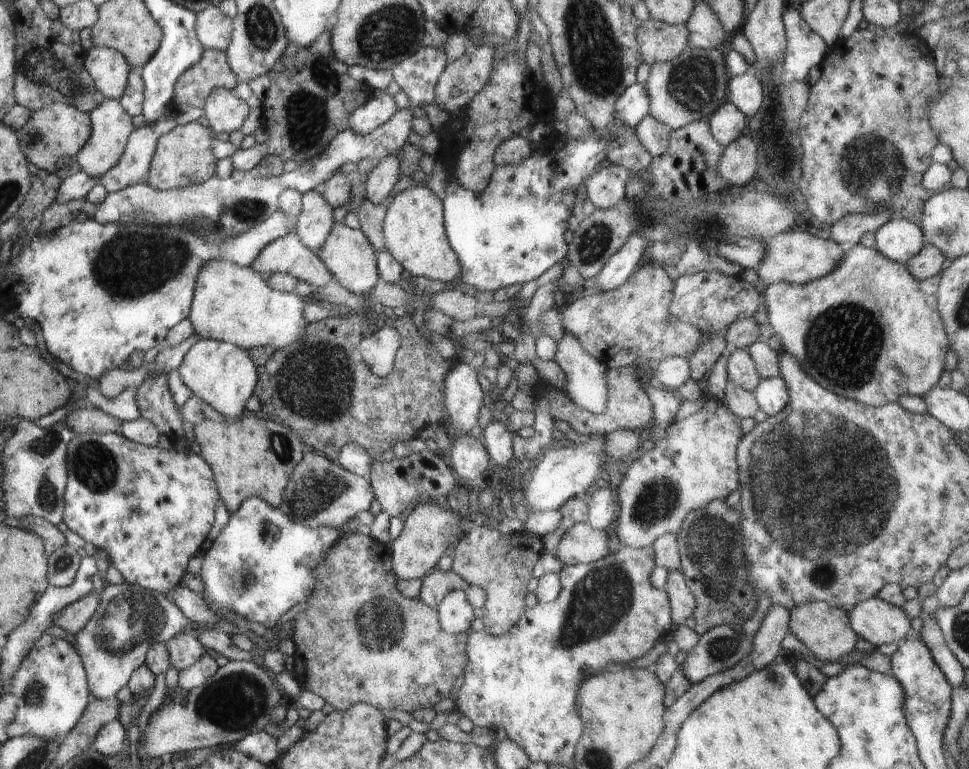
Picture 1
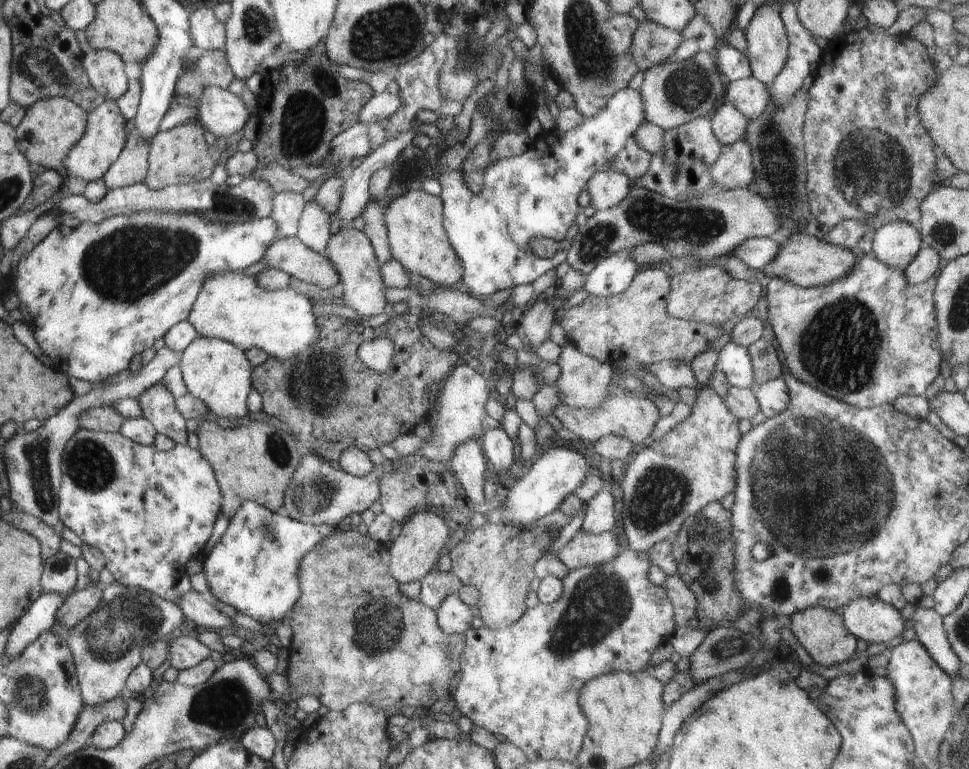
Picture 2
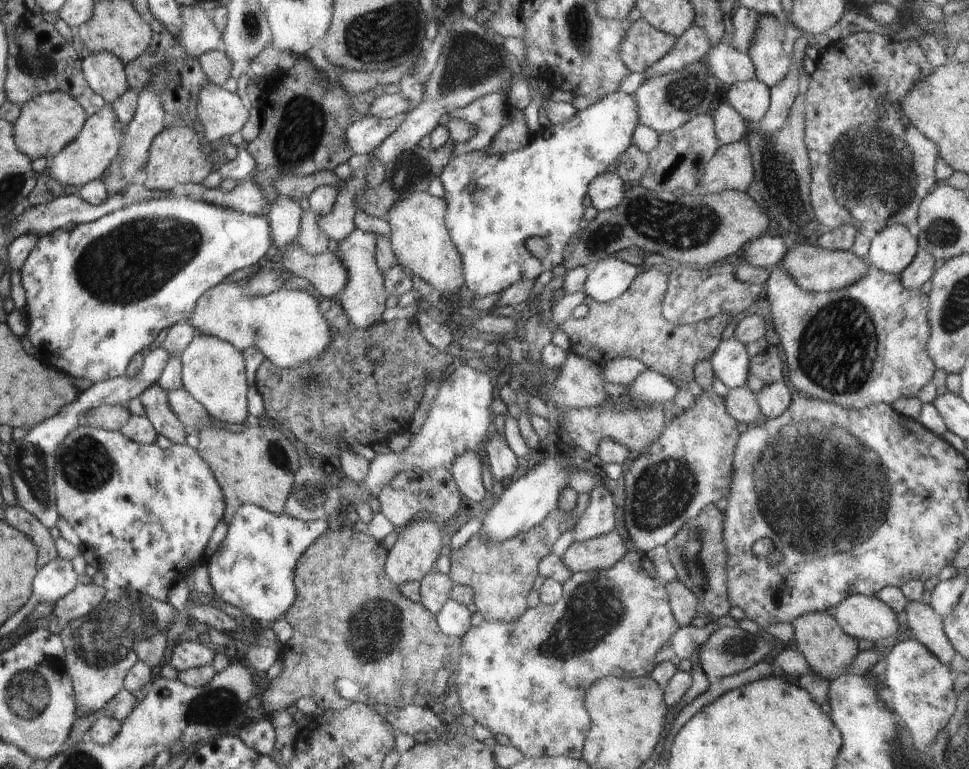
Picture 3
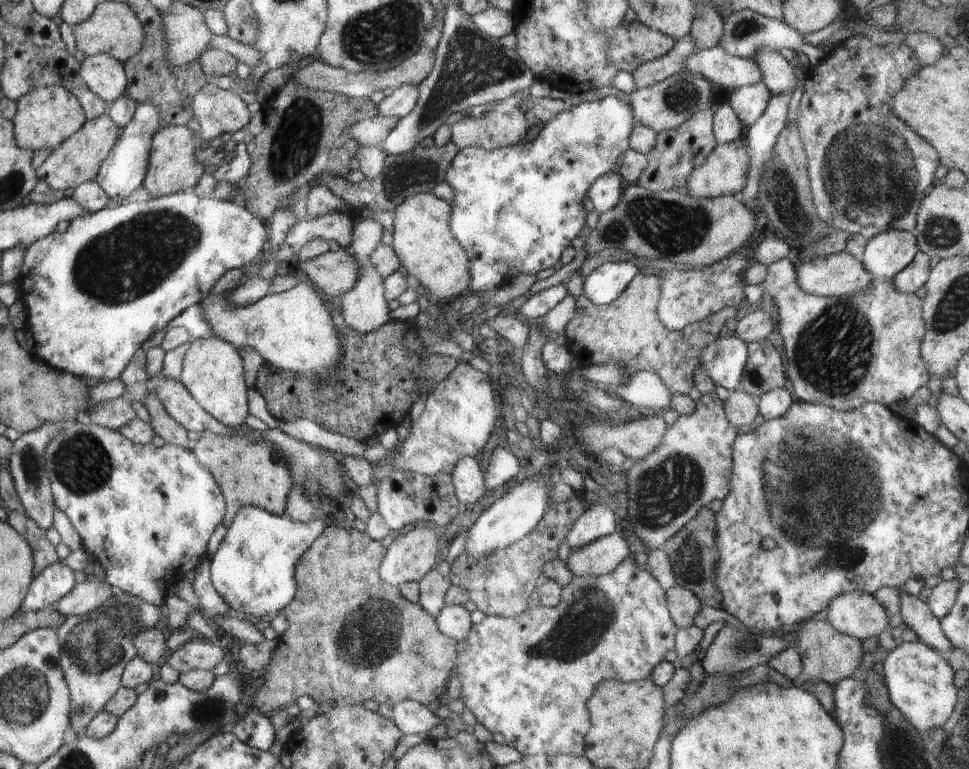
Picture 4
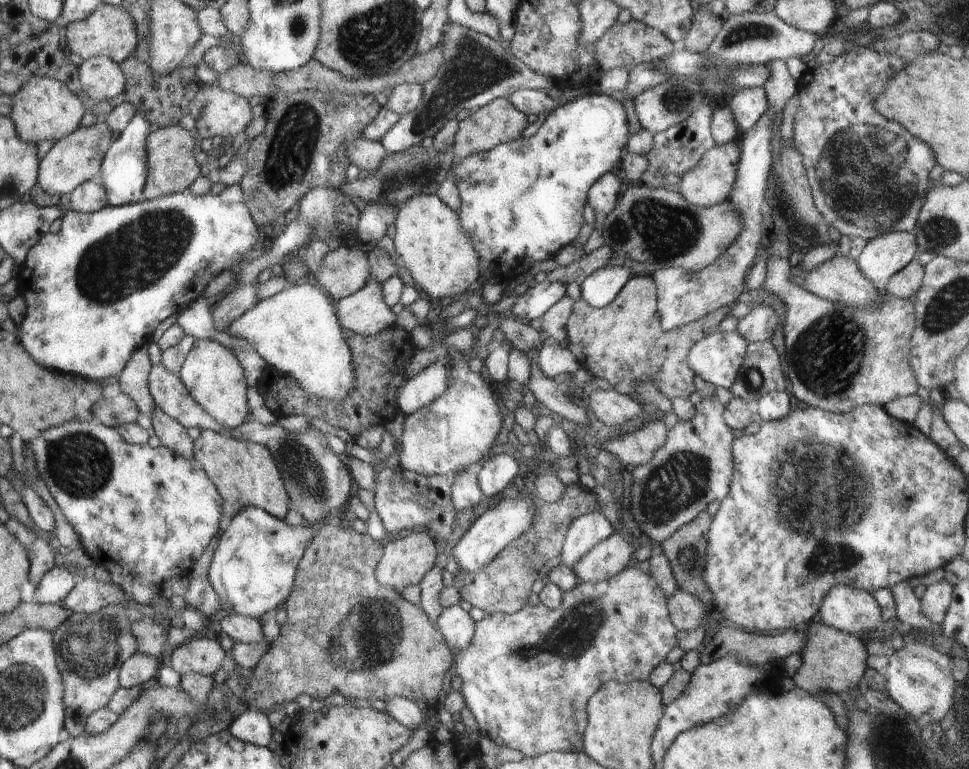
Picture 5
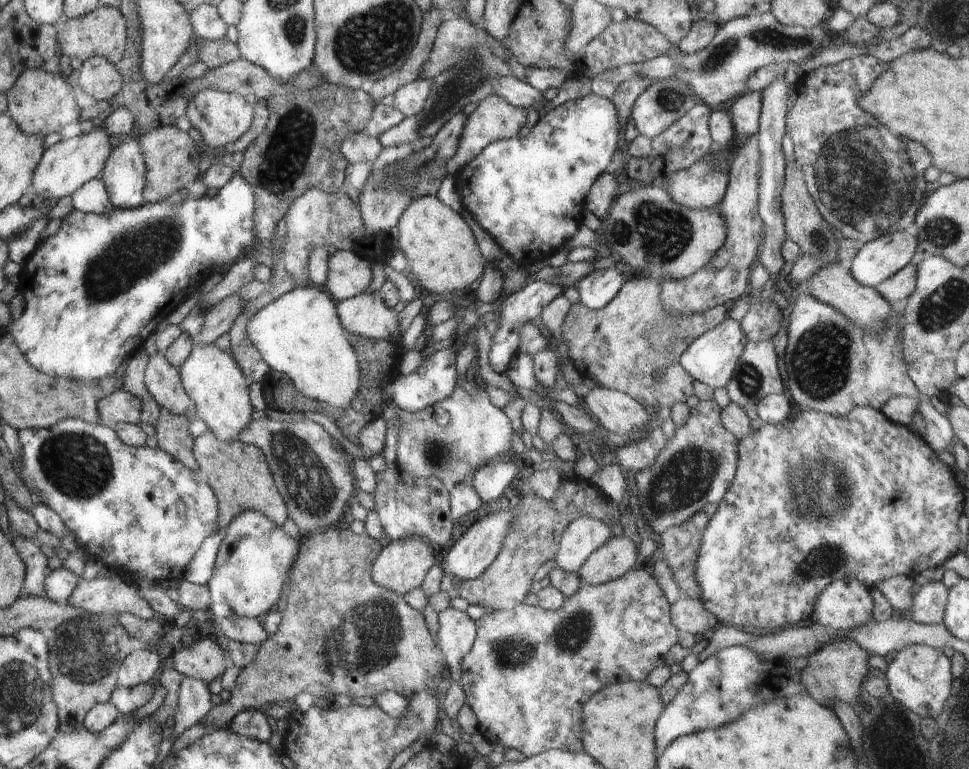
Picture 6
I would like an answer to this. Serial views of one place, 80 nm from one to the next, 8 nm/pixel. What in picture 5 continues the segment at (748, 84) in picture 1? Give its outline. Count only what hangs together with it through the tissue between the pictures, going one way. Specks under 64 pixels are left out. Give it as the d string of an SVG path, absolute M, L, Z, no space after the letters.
M763 86L740 89L728 102L741 135L749 131L769 107Z

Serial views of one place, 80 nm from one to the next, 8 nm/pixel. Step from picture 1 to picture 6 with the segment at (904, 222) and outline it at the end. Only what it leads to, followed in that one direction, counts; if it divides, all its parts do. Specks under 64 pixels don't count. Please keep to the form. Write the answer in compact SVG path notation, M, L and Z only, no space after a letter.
M913 230L880 235L876 240L864 243L849 269L860 284L875 287L902 270L918 248Z

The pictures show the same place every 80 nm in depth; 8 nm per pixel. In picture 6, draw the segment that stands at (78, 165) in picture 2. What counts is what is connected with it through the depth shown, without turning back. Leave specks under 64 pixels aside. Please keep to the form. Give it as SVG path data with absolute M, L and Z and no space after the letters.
M95 127L87 133L50 145L33 176L33 194L40 195L43 199L74 195L84 183L100 177L114 147L115 142L103 127Z

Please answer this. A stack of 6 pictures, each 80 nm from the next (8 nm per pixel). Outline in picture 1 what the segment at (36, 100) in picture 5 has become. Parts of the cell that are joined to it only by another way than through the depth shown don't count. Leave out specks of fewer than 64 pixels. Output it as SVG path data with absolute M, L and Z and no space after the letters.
M52 103L47 107L32 112L28 122L19 132L19 144L32 164L55 174L63 180L81 171L81 166L76 162L80 149L91 138L91 119L88 113L77 109L74 105Z

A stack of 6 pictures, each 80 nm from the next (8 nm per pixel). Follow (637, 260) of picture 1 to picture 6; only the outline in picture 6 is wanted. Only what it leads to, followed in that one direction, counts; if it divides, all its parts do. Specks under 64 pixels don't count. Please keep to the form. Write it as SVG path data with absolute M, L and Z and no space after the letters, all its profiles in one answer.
M594 269L577 285L579 301L589 309L604 308L618 294L627 277L614 269Z

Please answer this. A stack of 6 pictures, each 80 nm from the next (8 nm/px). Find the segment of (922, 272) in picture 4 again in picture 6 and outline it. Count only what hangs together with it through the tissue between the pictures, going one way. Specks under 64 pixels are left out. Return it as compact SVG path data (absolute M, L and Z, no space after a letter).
M908 263L895 275L883 280L875 289L891 304L900 305L914 292L917 281L917 266Z

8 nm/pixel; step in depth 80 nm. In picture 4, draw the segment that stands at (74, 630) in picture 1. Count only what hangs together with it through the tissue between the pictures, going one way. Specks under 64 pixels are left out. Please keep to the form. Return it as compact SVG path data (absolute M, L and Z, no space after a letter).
M105 581L75 583L74 588L57 603L56 610L69 617L87 615L112 598L114 589Z

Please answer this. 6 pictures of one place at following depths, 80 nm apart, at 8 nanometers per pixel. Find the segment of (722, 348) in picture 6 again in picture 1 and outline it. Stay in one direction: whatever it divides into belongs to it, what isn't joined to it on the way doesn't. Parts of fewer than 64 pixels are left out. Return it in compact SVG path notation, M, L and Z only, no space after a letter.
M728 350L727 375L732 382L753 393L761 381L752 357L746 350Z

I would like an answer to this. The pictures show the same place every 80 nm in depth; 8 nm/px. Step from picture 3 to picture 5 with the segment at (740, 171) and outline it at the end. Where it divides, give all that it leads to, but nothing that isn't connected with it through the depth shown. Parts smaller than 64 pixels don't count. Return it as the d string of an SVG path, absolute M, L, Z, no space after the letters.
M734 141L725 145L714 145L702 155L698 164L683 174L681 183L673 190L680 193L691 205L704 208L730 200L735 187L740 153L741 148Z

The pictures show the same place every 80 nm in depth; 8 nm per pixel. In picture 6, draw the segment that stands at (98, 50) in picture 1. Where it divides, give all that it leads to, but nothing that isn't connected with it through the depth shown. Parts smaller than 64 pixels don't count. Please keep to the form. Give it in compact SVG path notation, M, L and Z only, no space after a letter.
M98 55L82 63L76 73L76 83L99 102L107 102L123 90L123 77L119 69Z

